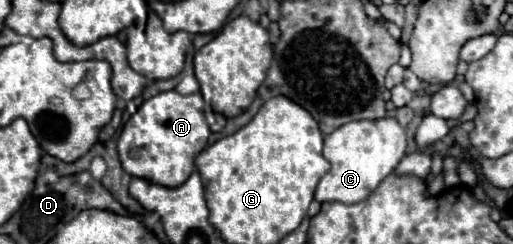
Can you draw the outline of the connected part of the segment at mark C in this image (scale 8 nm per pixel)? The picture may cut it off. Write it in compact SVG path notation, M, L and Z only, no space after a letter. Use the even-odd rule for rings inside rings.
M396 118L348 122L346 126L340 126L332 134L324 136L324 158L332 164L332 168L318 182L314 198L318 202L362 202L368 192L372 192L388 174L394 172L404 154L406 132Z

